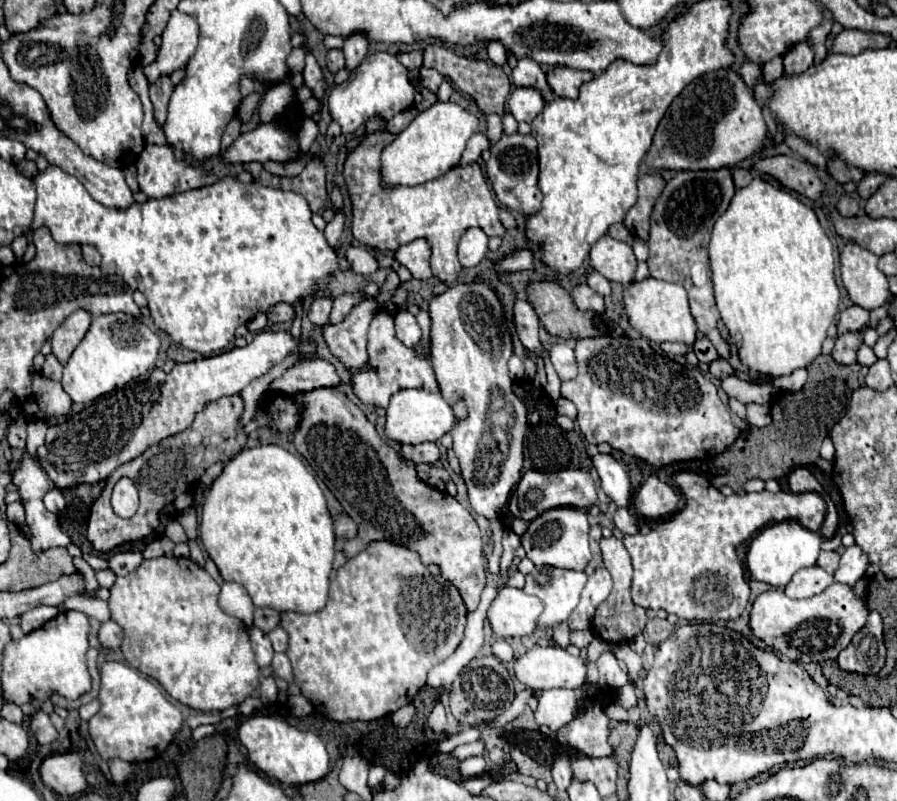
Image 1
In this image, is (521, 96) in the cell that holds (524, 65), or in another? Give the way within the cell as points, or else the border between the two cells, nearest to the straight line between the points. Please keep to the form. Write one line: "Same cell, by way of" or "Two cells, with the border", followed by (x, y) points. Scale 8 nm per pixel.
Two cells, with the border (516, 86), (536, 87), (536, 89), (540, 89), (540, 91), (542, 91), (542, 93), (544, 94), (544, 99), (547, 102)

